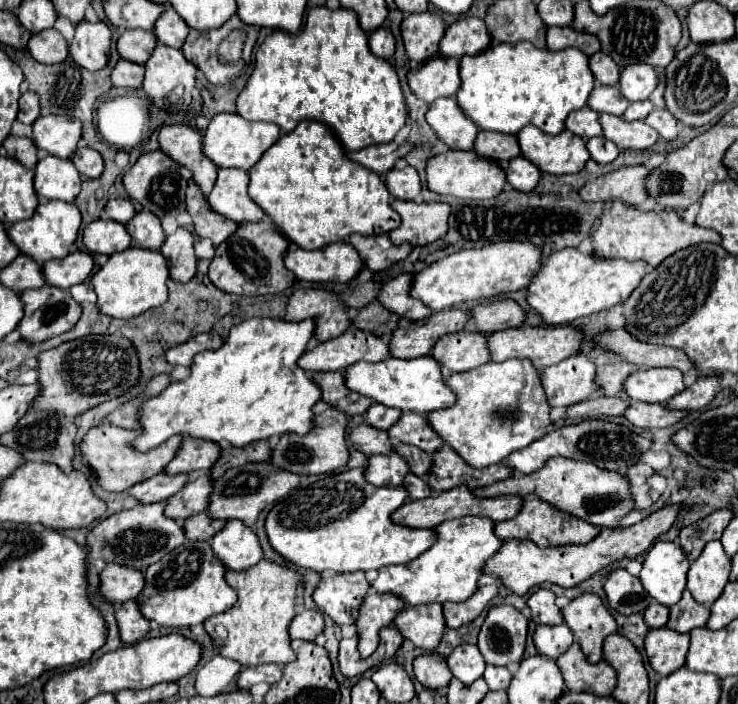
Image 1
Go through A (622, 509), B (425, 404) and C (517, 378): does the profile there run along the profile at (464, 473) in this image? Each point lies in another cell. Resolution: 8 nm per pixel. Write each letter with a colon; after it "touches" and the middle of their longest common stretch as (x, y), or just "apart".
A: touches (494, 482)
B: apart
C: touches (469, 462)

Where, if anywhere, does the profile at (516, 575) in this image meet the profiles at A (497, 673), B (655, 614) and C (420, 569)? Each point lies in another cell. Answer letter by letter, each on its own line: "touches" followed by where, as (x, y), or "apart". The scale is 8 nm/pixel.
A: apart
B: apart
C: touches (493, 556)

